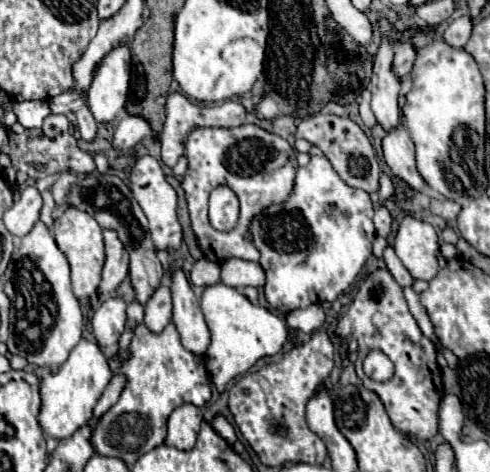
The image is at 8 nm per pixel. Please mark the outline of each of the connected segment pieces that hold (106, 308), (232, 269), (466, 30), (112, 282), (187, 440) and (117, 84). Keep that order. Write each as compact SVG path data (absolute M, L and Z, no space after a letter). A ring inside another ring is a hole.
M109 297L93 313L93 319L91 319L93 335L95 335L101 349L113 347L119 343L119 337L125 331L125 323L127 323L125 309L127 309L127 303L123 299Z
M229 259L229 263L221 263L221 281L231 287L263 287L265 285L265 271L261 263L243 261L243 259Z
M463 15L455 21L451 21L443 33L445 41L453 47L463 47L471 35L471 29L473 29L473 23L471 23L471 17L469 15Z
M103 231L103 239L105 239L105 265L97 291L99 295L109 295L127 277L129 255L125 255L125 247L121 247L121 241L117 239L117 235L113 235L113 231Z
M181 405L177 407L167 421L167 437L165 445L177 449L193 449L199 433L199 425L203 421L203 413L195 405Z
M119 45L109 51L93 73L91 87L87 91L87 101L93 117L99 123L109 123L123 109L127 101L131 73L131 49L129 45Z

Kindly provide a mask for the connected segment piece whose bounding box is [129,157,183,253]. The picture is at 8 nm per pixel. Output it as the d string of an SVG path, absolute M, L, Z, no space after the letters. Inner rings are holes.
M141 157L141 159L137 159L135 167L131 169L131 175L129 175L129 189L131 189L133 197L137 199L137 203L141 205L147 221L149 221L149 233L151 233L155 249L157 251L169 251L169 253L177 251L181 247L181 243L183 243L181 225L177 221L177 215L175 215L177 193L167 183L159 161L153 159L153 157Z

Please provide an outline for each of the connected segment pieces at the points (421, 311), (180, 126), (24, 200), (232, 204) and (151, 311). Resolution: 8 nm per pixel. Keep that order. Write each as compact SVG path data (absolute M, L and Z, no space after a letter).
M412 287L403 288L404 296L406 298L409 311L417 321L417 325L421 327L421 331L431 339L431 341L437 341L435 339L435 333L433 333L433 325L431 325L431 321L429 321L429 317L426 313L426 310L420 303L419 295L416 293Z
M171 93L167 97L165 111L167 111L167 117L165 117L165 125L163 125L159 139L161 139L161 161L167 167L175 167L175 163L183 155L183 141L191 129L195 127L239 127L245 123L245 115L247 115L245 107L239 101L229 99L223 103L215 103L215 105L199 105L181 93Z
M29 185L21 191L13 207L5 211L3 223L11 235L25 237L33 229L33 223L37 223L39 211L41 211L41 195L33 185Z
M229 185L211 191L209 197L209 223L217 231L231 231L239 219L239 199Z
M161 285L145 305L143 323L151 333L161 333L171 321L171 289Z

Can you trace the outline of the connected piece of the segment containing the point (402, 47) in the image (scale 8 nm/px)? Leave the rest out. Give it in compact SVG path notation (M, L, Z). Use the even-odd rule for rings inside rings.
M403 41L395 47L395 57L393 57L393 73L401 79L411 71L415 59L415 47L409 41Z

